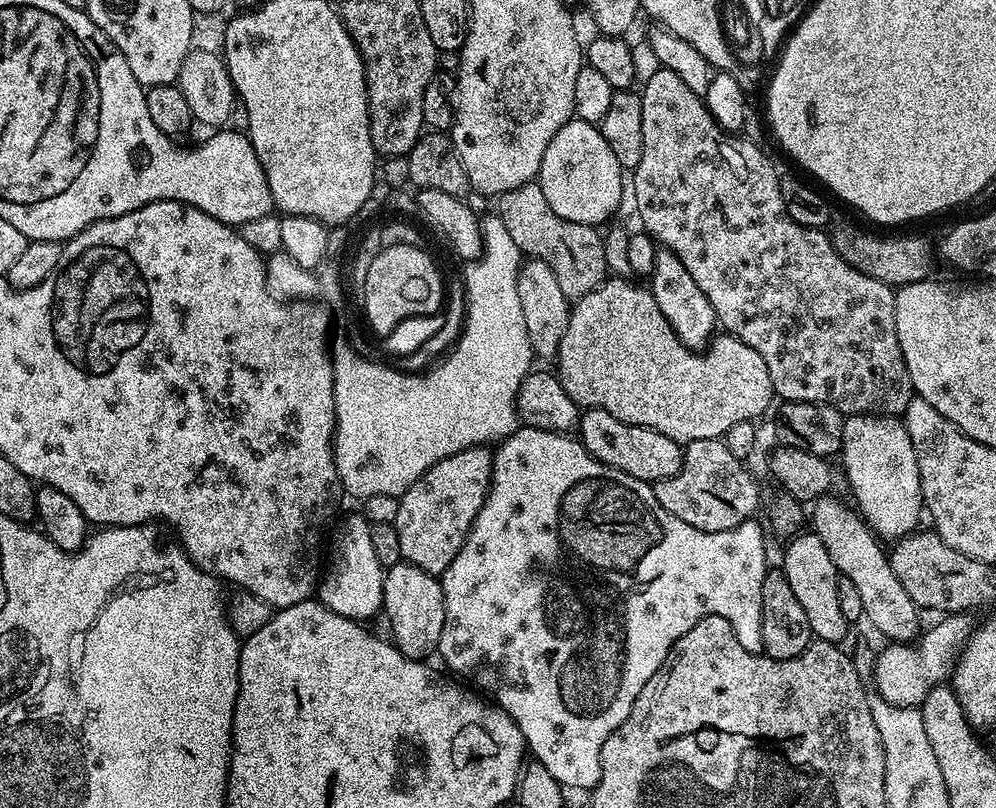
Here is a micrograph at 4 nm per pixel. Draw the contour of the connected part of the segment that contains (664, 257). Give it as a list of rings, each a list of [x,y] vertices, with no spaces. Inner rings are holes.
[[[659,249],[655,256],[655,268],[648,282],[649,289],[658,308],[671,328],[678,334],[679,341],[692,351],[705,351],[715,335],[718,321],[714,308],[699,289],[686,266],[668,249]]]

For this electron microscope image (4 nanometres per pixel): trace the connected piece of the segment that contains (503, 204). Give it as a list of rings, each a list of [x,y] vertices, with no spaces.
[[[536,182],[523,184],[498,197],[498,214],[506,222],[506,230],[514,238],[525,257],[546,262],[558,278],[558,287],[566,294],[569,302],[581,300],[609,279],[608,256],[604,253],[604,240],[597,229],[560,218],[550,210],[545,195]]]

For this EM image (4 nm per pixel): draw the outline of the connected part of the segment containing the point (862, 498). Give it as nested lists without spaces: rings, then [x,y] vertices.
[[[871,414],[847,417],[838,456],[844,459],[844,476],[856,499],[855,507],[877,537],[895,542],[909,532],[917,531],[920,512],[922,516],[925,511],[924,495],[914,442],[910,442],[903,419]]]

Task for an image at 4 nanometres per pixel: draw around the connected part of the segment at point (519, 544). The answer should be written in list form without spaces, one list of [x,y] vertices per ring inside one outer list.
[[[520,426],[517,427],[512,435],[505,436],[503,440],[499,441],[497,448],[500,449],[495,449],[492,452],[492,484],[488,488],[488,493],[484,496],[482,510],[478,510],[478,514],[472,523],[472,529],[468,531],[468,537],[464,540],[462,550],[454,558],[454,562],[450,562],[448,569],[439,577],[442,594],[444,595],[444,621],[442,622],[442,638],[440,639],[439,651],[445,659],[444,667],[448,672],[457,672],[458,675],[465,676],[465,678],[460,677],[465,681],[473,680],[481,688],[477,688],[481,693],[488,694],[488,691],[492,691],[493,697],[491,696],[491,699],[495,701],[502,711],[510,714],[510,718],[518,726],[518,730],[522,730],[527,751],[531,753],[538,763],[546,766],[546,770],[550,770],[550,774],[560,785],[565,789],[585,788],[585,790],[591,790],[596,787],[597,782],[600,780],[600,755],[602,754],[602,746],[606,742],[606,738],[610,738],[610,734],[614,730],[618,730],[618,726],[622,726],[622,722],[626,722],[626,718],[630,714],[630,710],[634,706],[638,694],[642,694],[642,686],[646,686],[646,682],[650,682],[652,675],[664,665],[666,654],[674,646],[674,642],[678,642],[678,638],[682,638],[682,634],[686,634],[686,630],[690,630],[690,626],[694,626],[694,622],[698,622],[704,616],[721,616],[722,618],[726,618],[726,622],[730,622],[730,626],[734,630],[738,642],[742,642],[745,650],[750,650],[754,654],[763,653],[762,578],[766,578],[770,567],[768,548],[764,545],[764,532],[766,533],[766,528],[763,523],[762,525],[759,524],[759,519],[753,518],[742,522],[738,526],[734,526],[730,530],[722,530],[721,532],[698,530],[694,526],[690,526],[690,522],[682,522],[682,518],[674,518],[674,514],[670,514],[670,510],[662,510],[660,504],[654,503],[652,484],[649,481],[639,480],[630,474],[622,474],[622,470],[614,470],[610,466],[598,462],[587,452],[579,439],[573,438],[571,435],[563,432],[551,432],[550,430],[538,430],[537,428]]]

